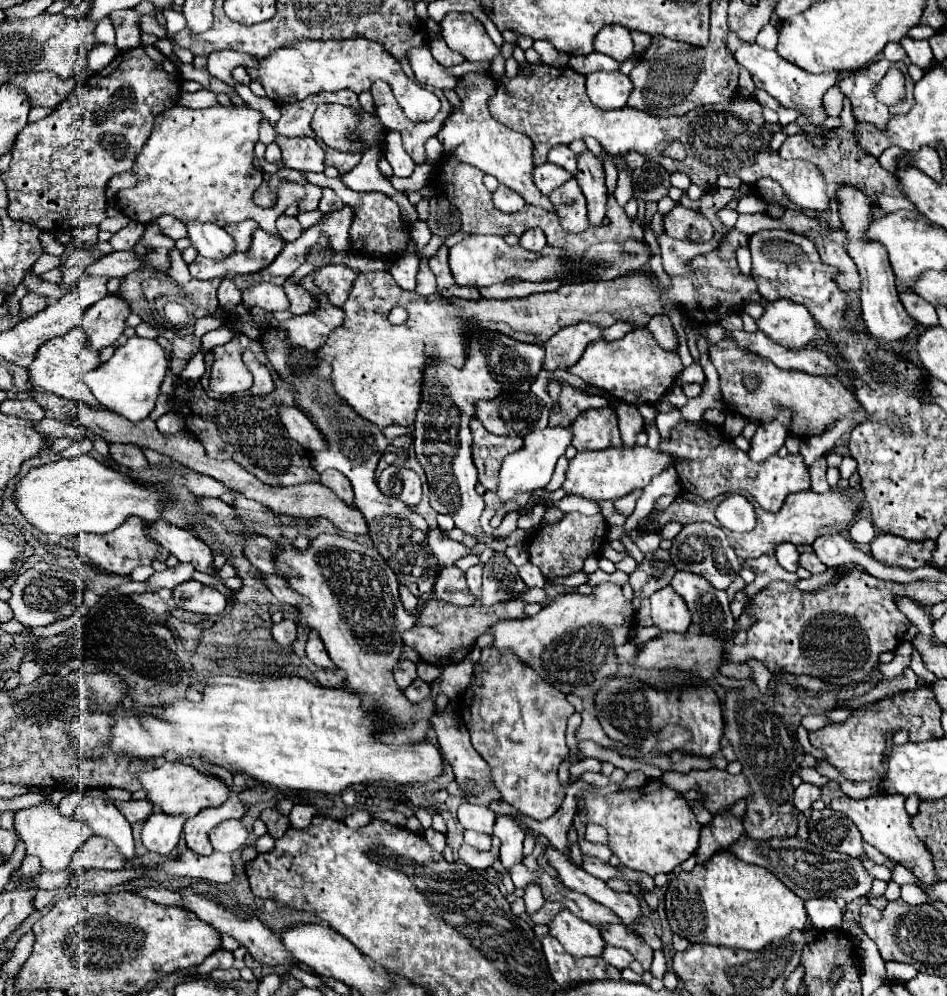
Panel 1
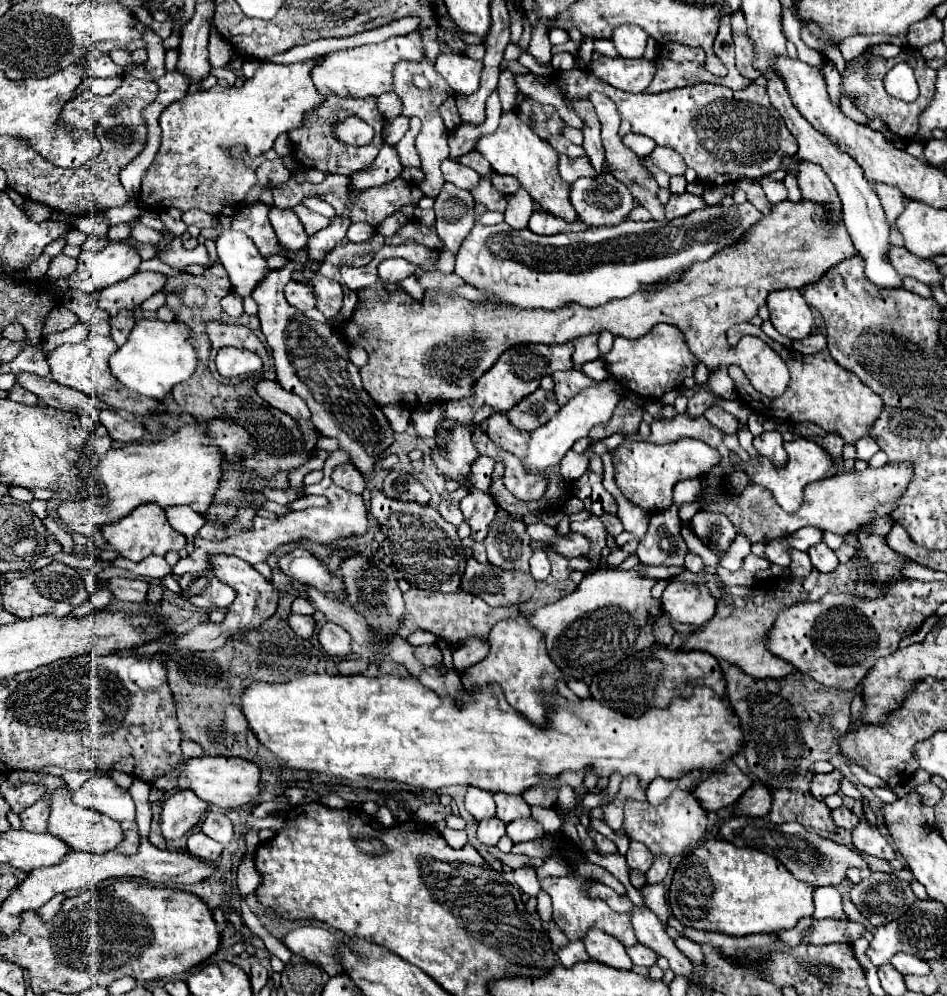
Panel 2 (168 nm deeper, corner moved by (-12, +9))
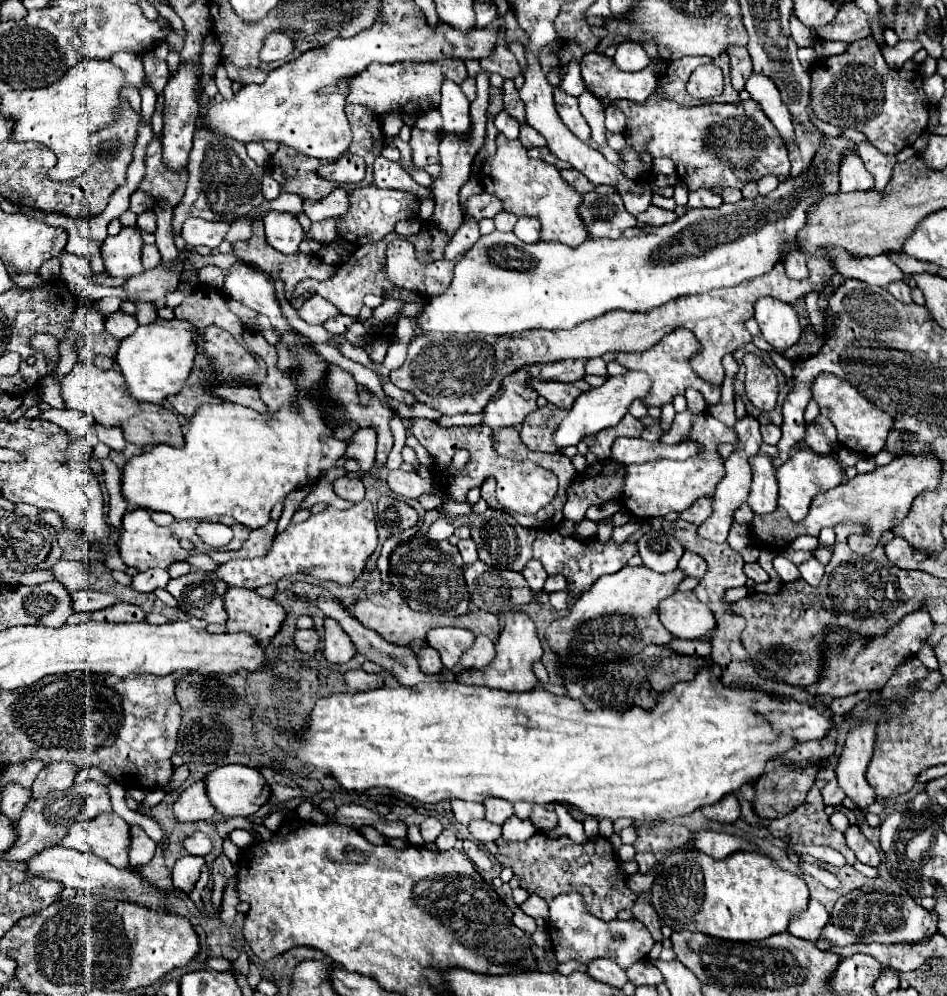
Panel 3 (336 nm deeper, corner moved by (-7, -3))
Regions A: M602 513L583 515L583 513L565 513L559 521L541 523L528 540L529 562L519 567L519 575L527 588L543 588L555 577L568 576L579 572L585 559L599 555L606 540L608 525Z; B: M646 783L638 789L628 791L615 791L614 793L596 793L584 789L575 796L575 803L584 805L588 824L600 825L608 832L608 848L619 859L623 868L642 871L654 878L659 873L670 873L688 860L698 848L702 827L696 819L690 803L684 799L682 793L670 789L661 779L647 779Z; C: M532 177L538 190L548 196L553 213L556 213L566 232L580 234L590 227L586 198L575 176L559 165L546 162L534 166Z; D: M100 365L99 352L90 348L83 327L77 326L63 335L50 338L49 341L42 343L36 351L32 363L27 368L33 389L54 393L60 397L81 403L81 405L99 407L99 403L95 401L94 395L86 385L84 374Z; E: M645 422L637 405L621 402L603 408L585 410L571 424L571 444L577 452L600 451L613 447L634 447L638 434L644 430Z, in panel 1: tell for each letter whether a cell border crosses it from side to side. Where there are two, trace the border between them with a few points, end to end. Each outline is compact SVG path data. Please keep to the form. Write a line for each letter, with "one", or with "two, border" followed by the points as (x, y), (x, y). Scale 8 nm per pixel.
A: two, border (528, 562), (532, 562), (548, 580)
B: one
C: two, border (572, 175), (554, 188), (548, 196)
D: one
E: two, border (614, 405), (620, 440), (623, 445)

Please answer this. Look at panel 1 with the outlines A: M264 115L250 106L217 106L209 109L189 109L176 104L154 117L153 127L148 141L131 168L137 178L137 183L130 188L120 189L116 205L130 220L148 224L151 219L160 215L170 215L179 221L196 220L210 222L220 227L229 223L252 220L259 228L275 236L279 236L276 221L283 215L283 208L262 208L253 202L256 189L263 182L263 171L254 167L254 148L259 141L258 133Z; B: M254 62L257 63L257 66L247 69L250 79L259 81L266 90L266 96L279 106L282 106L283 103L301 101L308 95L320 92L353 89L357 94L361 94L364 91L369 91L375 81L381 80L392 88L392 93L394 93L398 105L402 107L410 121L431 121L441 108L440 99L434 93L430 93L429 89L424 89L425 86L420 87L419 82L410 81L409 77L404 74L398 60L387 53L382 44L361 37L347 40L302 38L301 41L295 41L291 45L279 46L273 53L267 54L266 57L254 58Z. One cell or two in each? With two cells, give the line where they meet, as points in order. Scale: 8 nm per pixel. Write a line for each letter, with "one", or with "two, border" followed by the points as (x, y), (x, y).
A: one
B: one

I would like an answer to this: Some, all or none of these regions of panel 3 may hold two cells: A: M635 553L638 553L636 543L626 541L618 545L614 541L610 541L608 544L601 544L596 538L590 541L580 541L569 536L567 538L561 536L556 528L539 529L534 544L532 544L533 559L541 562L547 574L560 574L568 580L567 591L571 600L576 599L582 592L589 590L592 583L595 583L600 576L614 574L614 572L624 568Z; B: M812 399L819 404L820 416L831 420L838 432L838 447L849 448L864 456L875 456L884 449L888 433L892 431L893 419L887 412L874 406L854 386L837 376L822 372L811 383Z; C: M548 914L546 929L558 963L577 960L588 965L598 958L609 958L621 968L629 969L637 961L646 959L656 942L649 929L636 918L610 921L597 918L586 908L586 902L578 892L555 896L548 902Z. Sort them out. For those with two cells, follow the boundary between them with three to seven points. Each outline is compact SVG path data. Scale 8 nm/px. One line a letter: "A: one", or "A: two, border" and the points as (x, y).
A: one
B: one
C: one

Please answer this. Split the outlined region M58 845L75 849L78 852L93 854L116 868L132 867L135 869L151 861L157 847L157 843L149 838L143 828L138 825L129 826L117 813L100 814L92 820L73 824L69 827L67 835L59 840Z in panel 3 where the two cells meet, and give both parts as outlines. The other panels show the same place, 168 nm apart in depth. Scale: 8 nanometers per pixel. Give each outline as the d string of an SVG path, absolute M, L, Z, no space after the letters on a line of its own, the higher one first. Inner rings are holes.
M117 813L100 814L92 820L78 822L69 827L67 835L59 840L58 845L75 849L78 852L93 854L102 858L105 863L112 864L116 868L130 867L128 849L130 847L130 826Z
M138 825L130 826L130 847L128 858L130 867L138 869L153 859L157 843L151 840Z

